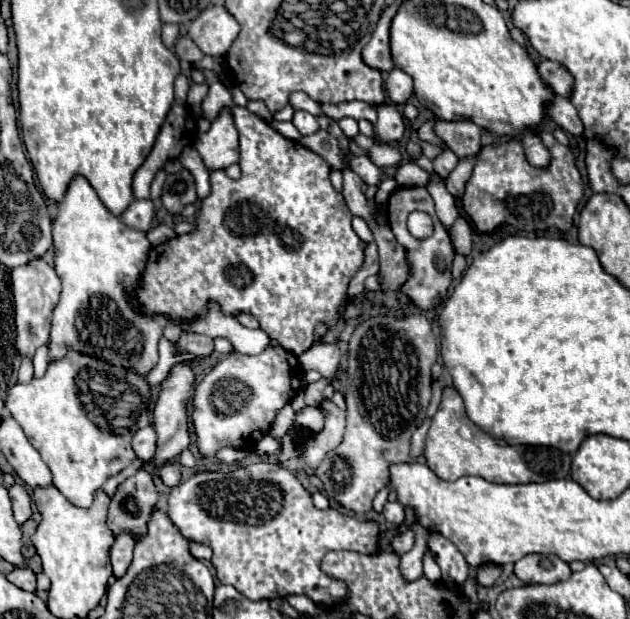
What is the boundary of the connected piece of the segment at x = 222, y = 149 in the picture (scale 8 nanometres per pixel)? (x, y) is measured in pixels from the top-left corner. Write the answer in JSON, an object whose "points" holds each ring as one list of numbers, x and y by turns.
{"points":[[224,107,212,121,210,131,198,135,194,145,208,169,226,169,238,163,238,129,230,107]]}

